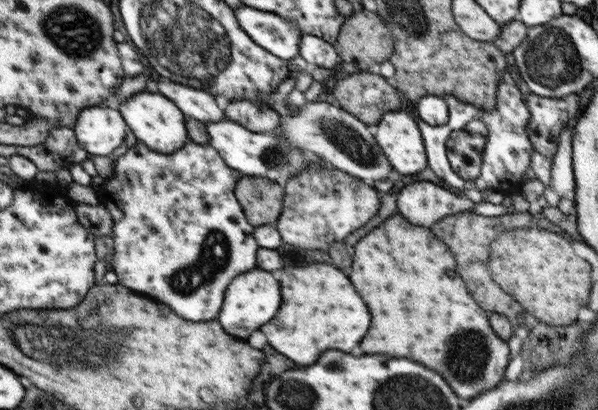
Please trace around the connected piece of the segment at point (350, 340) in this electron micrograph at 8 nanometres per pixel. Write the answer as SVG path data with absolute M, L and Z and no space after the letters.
M282 244L278 248L282 256L284 268L280 284L282 284L282 306L274 320L264 324L260 330L266 334L268 344L276 348L286 358L296 364L308 366L318 360L324 350L336 348L342 352L350 352L366 334L370 326L370 312L360 294L354 290L350 278L330 264L310 264L306 266L306 258L312 256L310 250Z

